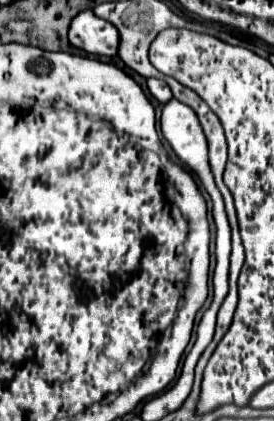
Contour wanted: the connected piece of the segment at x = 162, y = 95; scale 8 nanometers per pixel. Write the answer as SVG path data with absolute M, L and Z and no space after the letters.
M149 78L149 80L147 80L147 86L149 86L149 92L151 92L161 104L165 104L165 102L169 102L169 100L173 98L173 94L171 94L167 82L163 82L163 80Z

